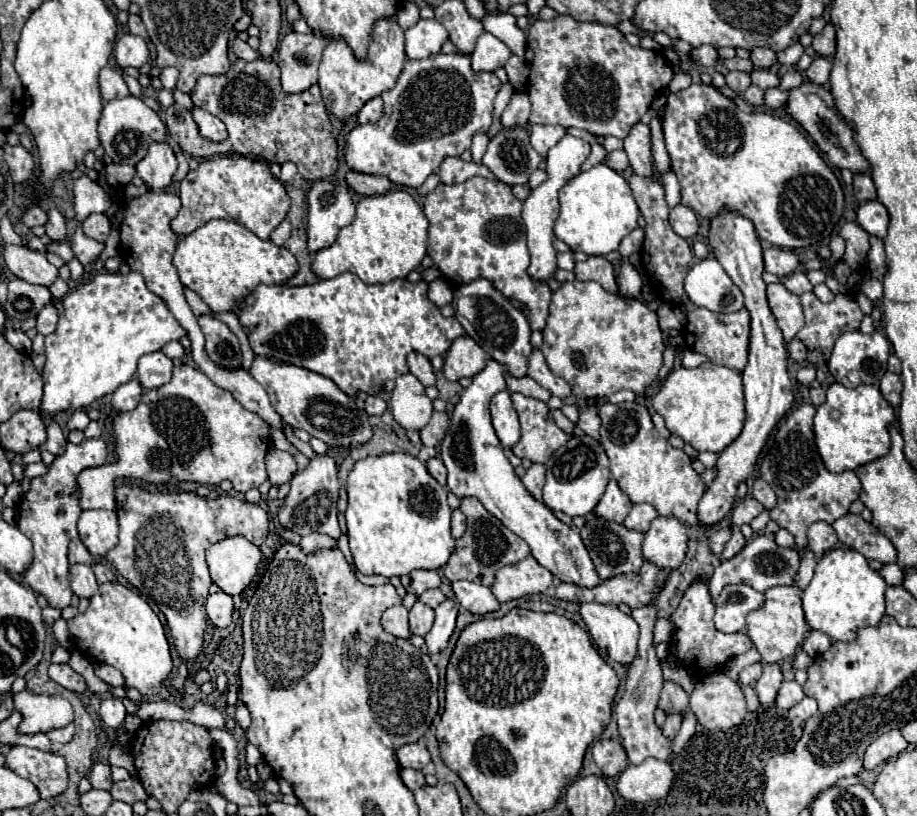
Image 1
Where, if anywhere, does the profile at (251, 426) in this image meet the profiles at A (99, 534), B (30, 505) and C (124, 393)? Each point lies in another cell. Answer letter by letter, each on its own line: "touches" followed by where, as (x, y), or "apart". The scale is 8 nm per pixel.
A: touches (98, 509)
B: touches (79, 485)
C: touches (133, 408)

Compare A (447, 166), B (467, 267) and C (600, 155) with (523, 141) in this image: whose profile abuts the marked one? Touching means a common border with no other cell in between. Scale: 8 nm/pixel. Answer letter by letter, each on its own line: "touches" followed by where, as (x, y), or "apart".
A: touches (490, 170)
B: touches (504, 183)
C: apart

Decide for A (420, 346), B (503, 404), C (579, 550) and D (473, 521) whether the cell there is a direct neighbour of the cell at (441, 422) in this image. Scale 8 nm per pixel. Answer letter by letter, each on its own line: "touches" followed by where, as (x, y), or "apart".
A: apart
B: apart
C: touches (447, 429)
D: apart

